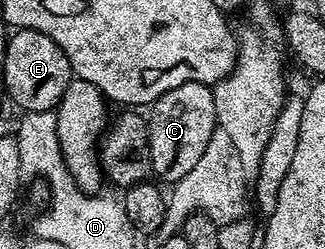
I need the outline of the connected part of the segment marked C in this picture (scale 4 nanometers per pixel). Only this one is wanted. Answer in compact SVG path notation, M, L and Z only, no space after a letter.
M185 82L185 86L173 86L173 90L161 94L161 98L150 105L149 112L151 116L148 115L146 121L151 170L156 181L172 186L200 161L201 154L217 127L212 85Z

